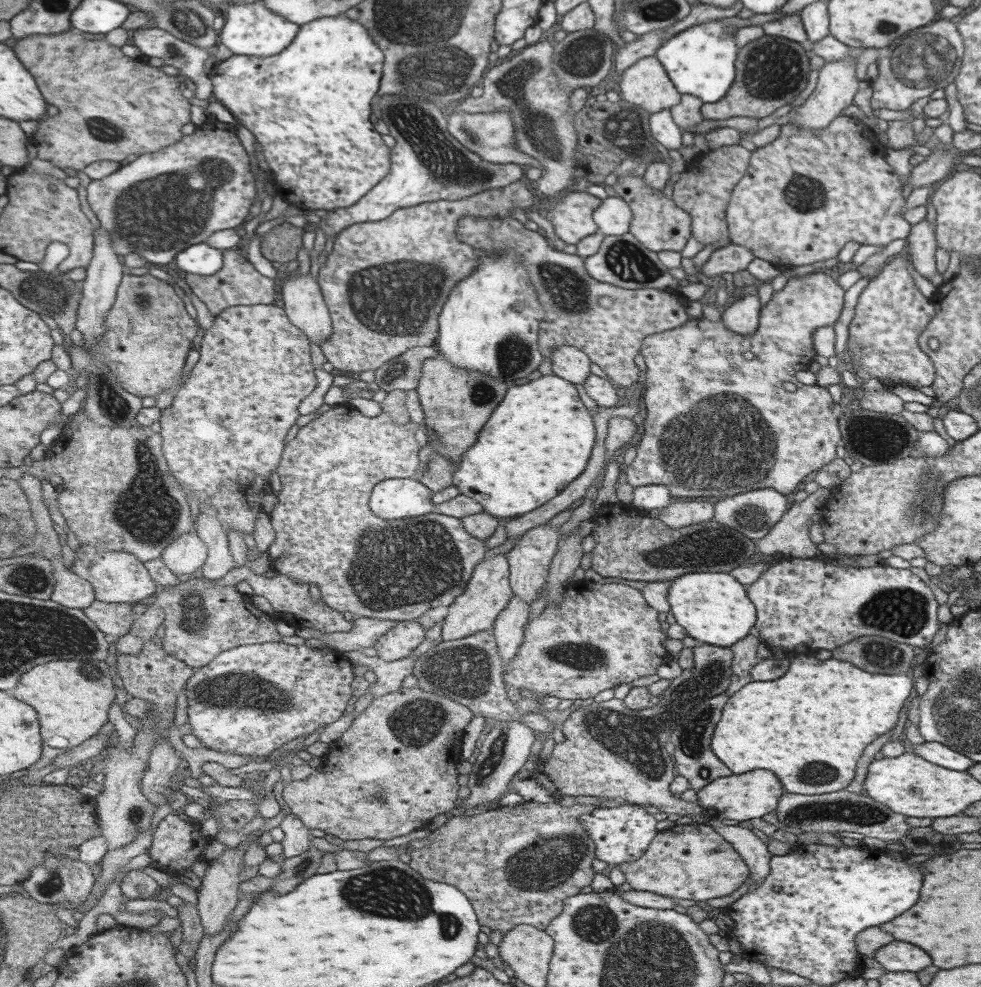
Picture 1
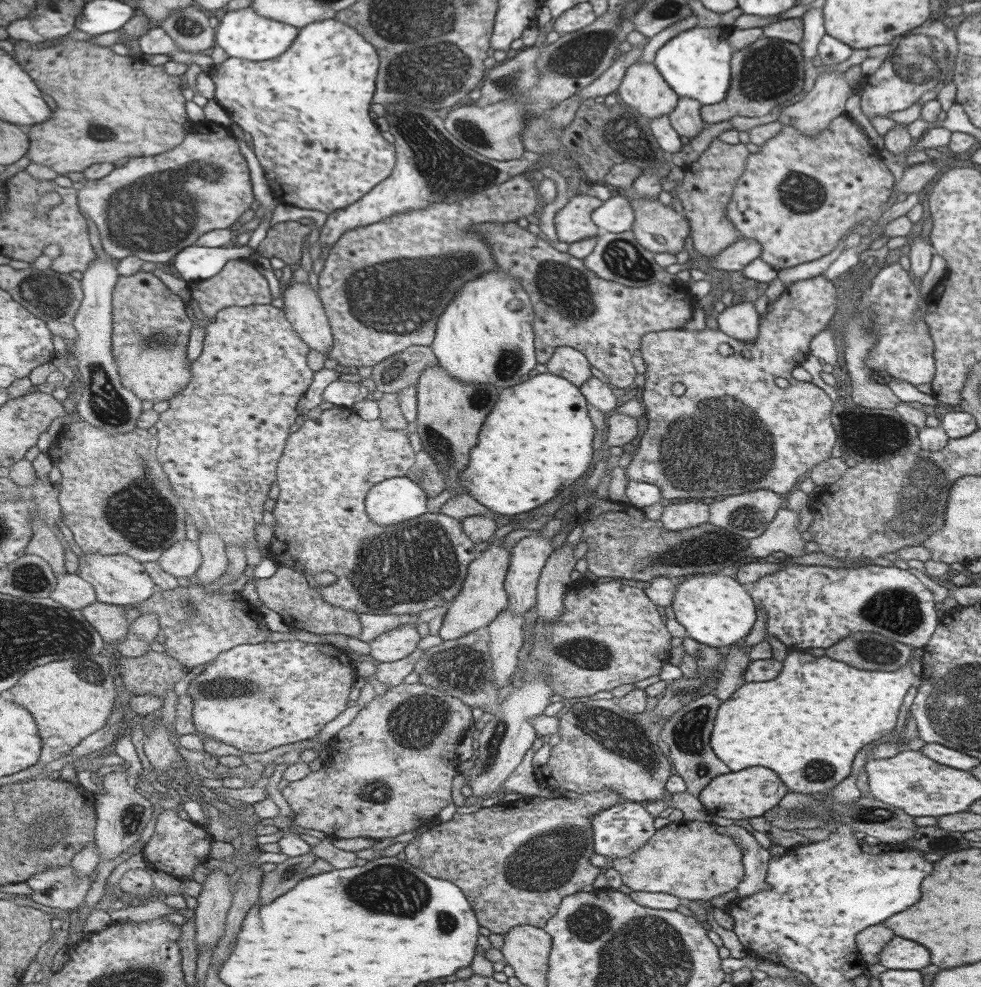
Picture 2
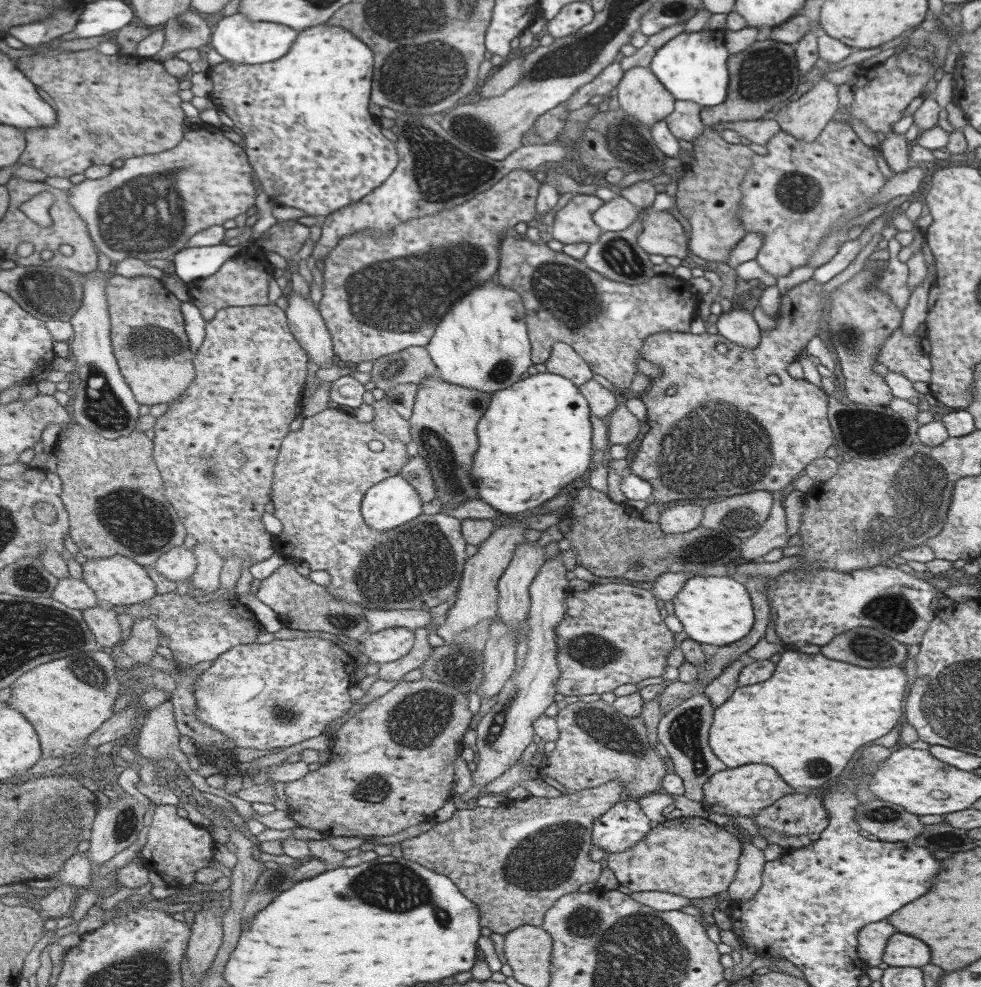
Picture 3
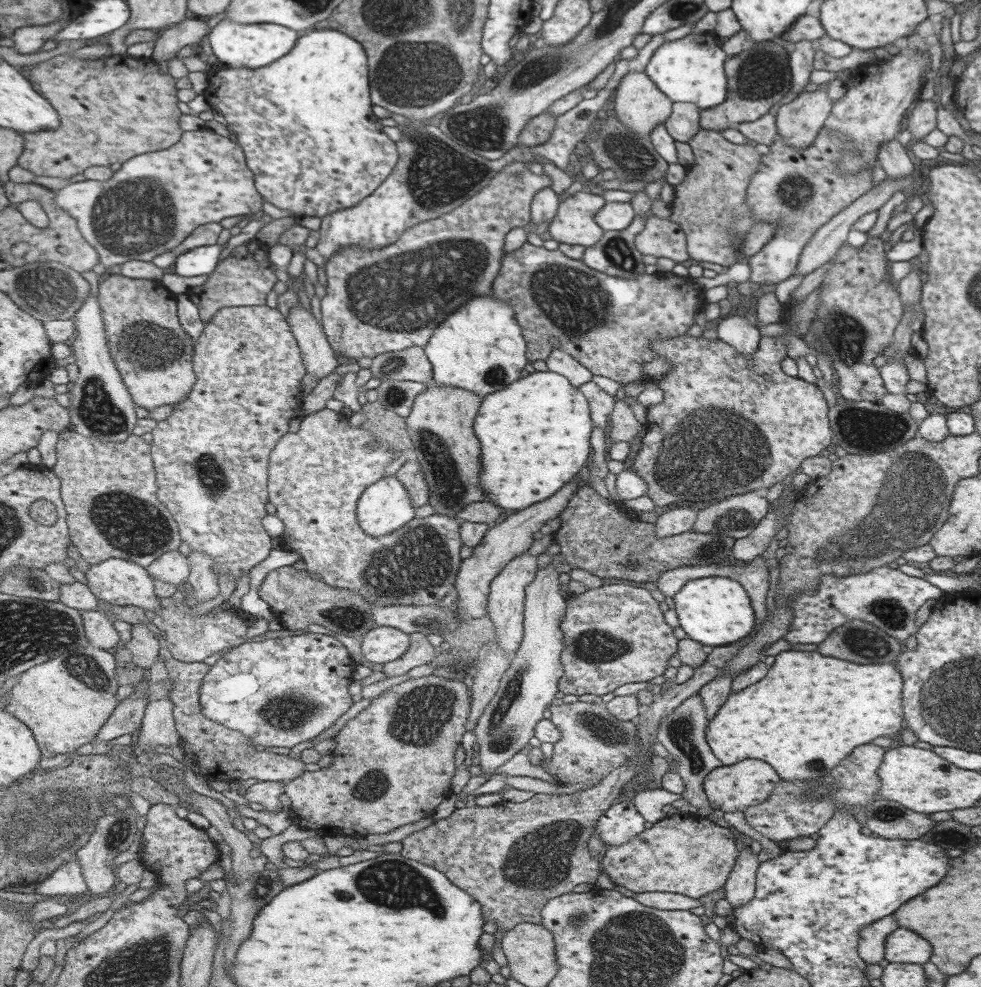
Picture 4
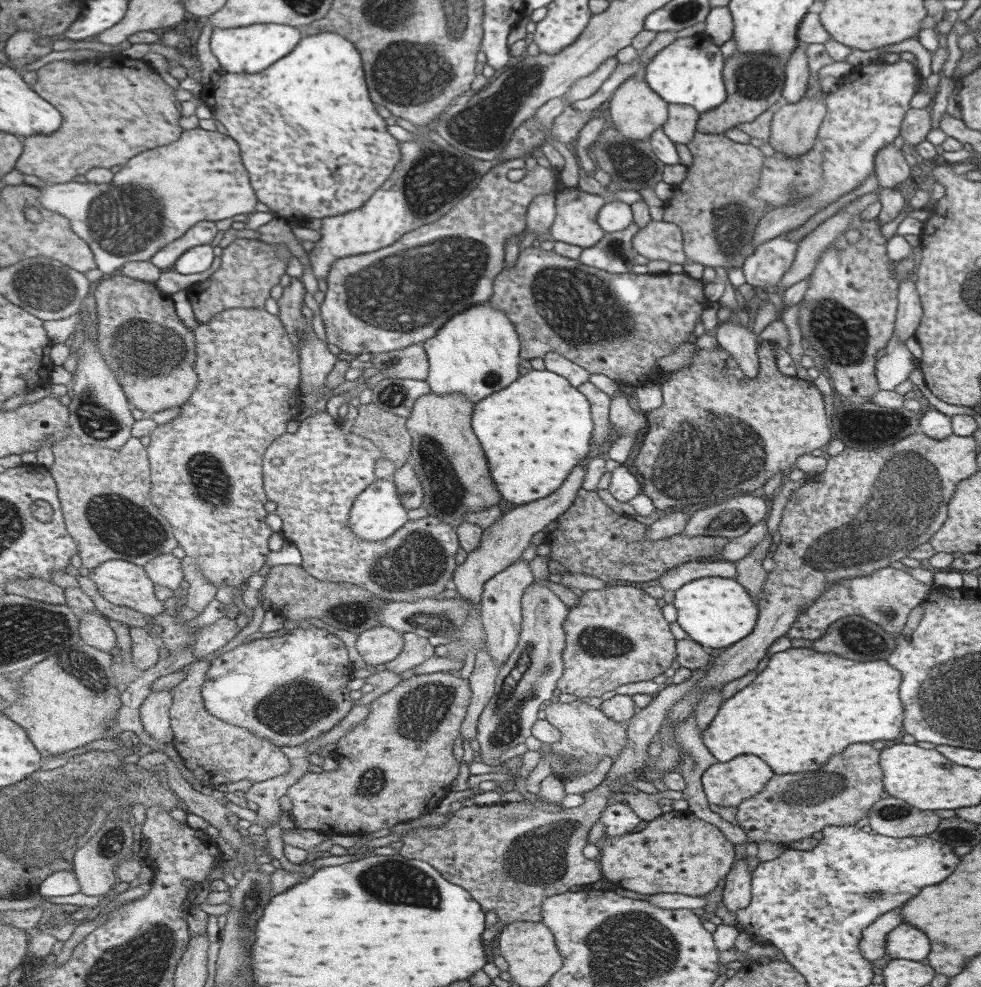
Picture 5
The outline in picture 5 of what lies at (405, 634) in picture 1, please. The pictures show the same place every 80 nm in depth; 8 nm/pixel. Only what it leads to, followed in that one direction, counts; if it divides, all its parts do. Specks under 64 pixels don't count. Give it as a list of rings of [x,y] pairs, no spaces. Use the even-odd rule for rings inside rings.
[[[381,624],[358,635],[355,648],[366,664],[379,666],[395,660],[403,652],[405,638],[393,627]]]

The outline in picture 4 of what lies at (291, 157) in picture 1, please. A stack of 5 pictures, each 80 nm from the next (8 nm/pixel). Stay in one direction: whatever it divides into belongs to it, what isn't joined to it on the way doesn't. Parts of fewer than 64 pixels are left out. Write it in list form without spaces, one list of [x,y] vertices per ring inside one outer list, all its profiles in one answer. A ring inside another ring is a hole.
[[[313,30],[313,32],[305,34],[305,36],[301,34],[298,44],[299,46],[295,46],[295,50],[291,50],[291,54],[287,58],[281,58],[279,62],[265,66],[265,68],[255,68],[253,70],[253,68],[247,67],[224,67],[220,69],[210,78],[210,84],[203,92],[203,96],[205,96],[211,108],[223,116],[227,123],[225,127],[233,132],[237,139],[237,144],[243,148],[247,166],[249,166],[249,170],[253,172],[253,178],[255,178],[255,188],[263,196],[263,199],[279,209],[290,210],[301,217],[317,216],[322,219],[338,210],[358,205],[363,199],[370,197],[390,177],[390,174],[394,172],[401,158],[401,152],[398,150],[398,143],[393,142],[383,132],[383,124],[381,122],[371,122],[373,102],[371,102],[371,86],[369,86],[369,56],[367,56],[363,44],[357,42],[355,38],[339,32],[339,30]],[[293,120],[311,120],[311,124],[295,124],[297,132],[291,136]]]

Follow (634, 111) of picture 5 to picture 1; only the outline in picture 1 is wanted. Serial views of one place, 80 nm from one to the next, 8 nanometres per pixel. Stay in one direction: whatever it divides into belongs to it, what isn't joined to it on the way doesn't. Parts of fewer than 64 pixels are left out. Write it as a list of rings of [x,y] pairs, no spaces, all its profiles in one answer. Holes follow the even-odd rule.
[[[654,54],[637,59],[625,68],[618,83],[620,98],[649,114],[671,108],[681,100],[679,91]]]

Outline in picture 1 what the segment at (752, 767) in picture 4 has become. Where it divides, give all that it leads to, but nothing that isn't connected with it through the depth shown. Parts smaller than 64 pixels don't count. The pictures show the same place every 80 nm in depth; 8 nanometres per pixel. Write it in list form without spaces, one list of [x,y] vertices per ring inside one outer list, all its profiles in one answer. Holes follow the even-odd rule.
[[[753,770],[751,774],[739,774],[717,778],[696,792],[696,804],[713,818],[729,820],[751,820],[761,818],[778,807],[782,796],[782,783],[767,770]]]

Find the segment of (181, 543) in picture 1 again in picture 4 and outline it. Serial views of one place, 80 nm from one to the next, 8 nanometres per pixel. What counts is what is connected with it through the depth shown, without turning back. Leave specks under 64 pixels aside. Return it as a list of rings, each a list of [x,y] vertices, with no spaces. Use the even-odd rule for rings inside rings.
[[[169,551],[163,553],[147,570],[152,577],[180,588],[182,584],[187,585],[187,578],[191,574],[191,562],[187,555],[179,551]]]

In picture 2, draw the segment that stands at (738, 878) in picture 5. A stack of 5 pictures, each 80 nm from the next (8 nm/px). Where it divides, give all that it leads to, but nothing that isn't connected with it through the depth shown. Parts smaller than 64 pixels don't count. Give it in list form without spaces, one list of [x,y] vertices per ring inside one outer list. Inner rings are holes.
[[[728,825],[719,827],[721,834],[727,835],[734,843],[743,850],[744,876],[742,882],[734,888],[737,897],[743,898],[757,893],[766,888],[764,883],[768,860],[771,858],[768,849],[763,849],[751,835],[742,827]]]

